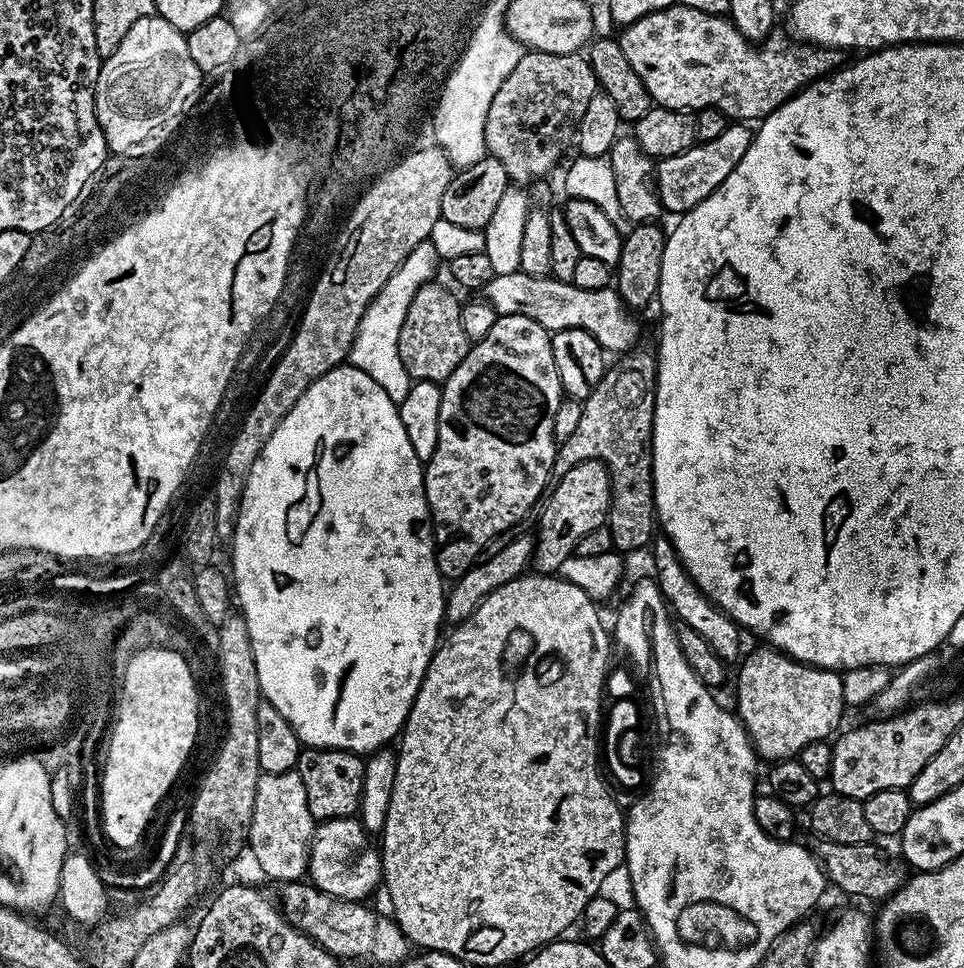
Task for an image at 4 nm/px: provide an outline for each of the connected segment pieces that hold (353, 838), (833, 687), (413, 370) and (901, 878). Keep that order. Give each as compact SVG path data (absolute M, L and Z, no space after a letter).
M347 816L337 820L321 820L315 825L312 842L308 845L307 875L317 888L343 900L367 901L367 896L381 887L380 853L373 837L365 832L359 819Z
M763 647L754 649L749 656L747 653L739 661L740 673L737 676L735 673L734 676L734 684L736 680L734 712L747 730L749 741L761 761L791 760L799 757L800 751L810 746L810 742L828 740L841 727L840 715L846 712L842 698L841 673L832 672L828 668L811 668L800 660L793 660L791 656L780 652L777 648Z
M436 283L423 284L416 291L398 330L398 358L402 358L402 366L406 366L406 374L414 382L425 380L440 384L448 380L470 347L466 330L462 330L462 304L456 301L457 293L451 287L443 288Z
M819 838L813 841L810 851L819 860L827 883L848 896L875 902L889 900L910 875L910 869L903 859L895 855L887 856L876 842L830 842Z

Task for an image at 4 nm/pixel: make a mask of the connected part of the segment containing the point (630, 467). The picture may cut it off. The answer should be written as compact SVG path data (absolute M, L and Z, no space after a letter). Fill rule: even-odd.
M637 346L621 355L616 368L609 367L605 371L602 382L594 386L594 390L583 401L584 409L574 434L566 438L557 447L556 458L561 464L574 465L581 460L601 460L607 465L611 478L612 507L610 509L609 528L612 534L613 549L619 553L632 551L636 546L636 534L642 528L654 528L655 504L652 500L653 472L652 468L644 468L644 464L652 464L652 423L654 422L654 402L656 401L656 358L643 346Z

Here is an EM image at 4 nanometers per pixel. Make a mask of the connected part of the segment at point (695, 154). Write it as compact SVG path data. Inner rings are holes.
M732 122L722 134L718 134L718 138L714 138L714 142L697 142L682 154L659 161L654 168L654 187L663 211L683 214L698 206L698 202L706 199L727 178L730 170L742 162L742 154L746 154L753 135L753 129L747 123Z

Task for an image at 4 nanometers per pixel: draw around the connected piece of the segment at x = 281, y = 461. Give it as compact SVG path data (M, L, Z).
M345 362L339 364L334 370L322 374L322 378L315 380L304 391L302 398L298 398L298 402L286 414L286 418L282 418L282 422L276 427L274 434L270 434L266 446L262 446L260 457L256 459L254 466L250 470L250 474L246 477L246 486L240 499L240 509L236 515L236 528L232 531L232 539L230 541L230 547L232 547L232 572L230 571L230 580L234 585L234 596L238 601L239 615L243 616L246 622L246 630L250 630L250 646L254 650L254 666L258 670L260 695L267 703L274 706L274 710L278 710L278 714L282 714L282 718L286 718L286 722L290 722L294 734L298 734L301 745L309 748L337 748L338 750L346 750L347 752L355 752L357 754L371 754L383 749L385 746L391 745L388 743L391 740L393 743L399 737L408 717L408 712L412 709L412 703L418 694L420 683L428 669L428 663L432 661L432 653L436 651L438 641L441 639L440 624L443 625L445 623L444 601L446 599L446 583L444 584L443 578L440 577L443 576L442 569L436 565L436 542L434 539L432 518L428 514L428 499L424 493L424 470L425 465L418 458L418 454L414 454L414 446L410 446L410 438L406 435L406 426L402 426L400 409L392 401L390 394L386 394L386 390L382 390L382 386L378 386L378 382L374 382L374 378L370 378L370 374L358 370L350 362Z

